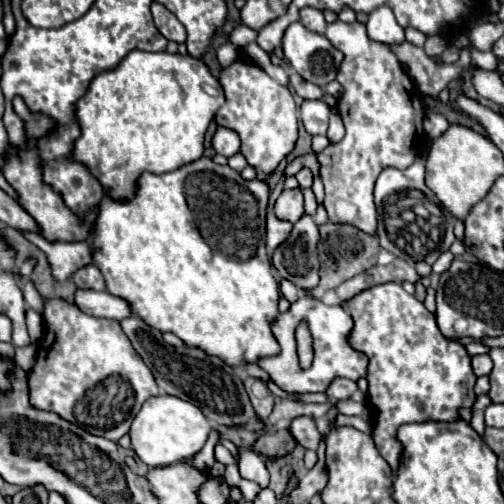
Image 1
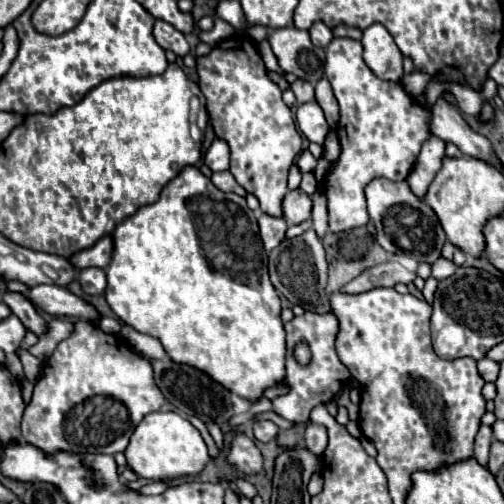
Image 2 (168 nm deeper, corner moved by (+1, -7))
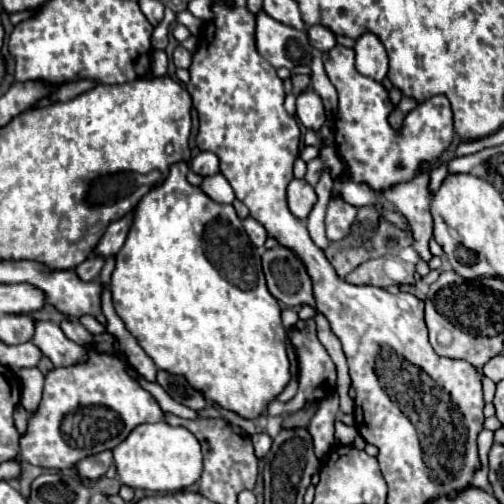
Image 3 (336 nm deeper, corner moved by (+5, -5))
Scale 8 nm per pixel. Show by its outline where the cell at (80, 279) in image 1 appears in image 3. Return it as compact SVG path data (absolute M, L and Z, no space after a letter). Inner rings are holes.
M91 255L89 259L85 259L85 261L75 269L75 273L77 273L79 279L83 279L83 281L93 281L93 279L99 277L99 273L101 273L101 269L103 269L103 263L105 263L105 257L101 257L101 255Z

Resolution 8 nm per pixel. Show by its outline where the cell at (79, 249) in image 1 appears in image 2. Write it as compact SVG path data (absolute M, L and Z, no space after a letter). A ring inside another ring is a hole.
M101 237L93 247L77 251L75 255L71 255L69 261L75 269L87 269L87 267L105 269L111 261L111 251L113 251L111 237Z

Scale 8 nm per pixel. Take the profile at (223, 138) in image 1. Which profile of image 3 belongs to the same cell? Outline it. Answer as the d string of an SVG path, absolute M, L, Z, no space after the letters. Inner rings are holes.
M203 151L199 153L193 161L191 161L191 171L201 175L201 177L209 177L209 175L217 175L219 173L219 159L215 153Z

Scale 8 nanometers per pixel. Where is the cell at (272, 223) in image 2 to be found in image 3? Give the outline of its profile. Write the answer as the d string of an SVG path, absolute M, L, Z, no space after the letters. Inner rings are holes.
M247 217L247 219L243 219L243 229L255 247L263 247L263 243L267 239L267 231L259 221L255 221L253 217Z

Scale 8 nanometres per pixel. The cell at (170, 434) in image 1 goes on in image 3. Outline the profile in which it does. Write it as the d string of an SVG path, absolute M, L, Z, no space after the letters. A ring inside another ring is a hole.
M165 421L145 423L135 427L125 441L113 449L113 461L119 481L131 489L147 489L155 493L181 491L191 487L201 477L201 445L185 427L173 427Z

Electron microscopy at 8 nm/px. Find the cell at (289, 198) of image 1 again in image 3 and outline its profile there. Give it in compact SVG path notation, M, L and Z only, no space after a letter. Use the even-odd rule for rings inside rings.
M293 179L287 187L287 201L289 201L291 213L301 221L305 221L315 205L313 185L307 185L305 179Z

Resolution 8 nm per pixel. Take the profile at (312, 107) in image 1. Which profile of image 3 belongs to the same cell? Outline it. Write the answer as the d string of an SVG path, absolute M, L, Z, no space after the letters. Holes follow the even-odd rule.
M305 89L301 95L297 95L297 119L313 131L319 131L325 123L323 101L313 89Z

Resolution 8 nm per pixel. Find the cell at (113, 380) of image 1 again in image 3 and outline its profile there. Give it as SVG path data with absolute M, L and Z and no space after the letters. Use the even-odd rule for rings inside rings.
M89 349L89 361L85 365L75 367L59 367L53 369L45 377L45 389L43 399L39 403L39 409L35 415L29 417L29 427L25 437L21 437L21 459L45 469L73 469L77 461L101 453L105 449L115 449L137 425L143 423L155 423L163 419L163 411L159 403L139 387L137 381L133 381L125 371L125 361L115 355L105 355L95 349Z

